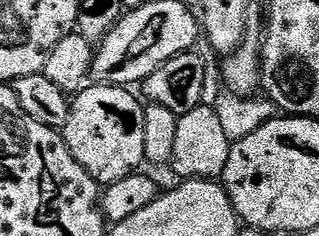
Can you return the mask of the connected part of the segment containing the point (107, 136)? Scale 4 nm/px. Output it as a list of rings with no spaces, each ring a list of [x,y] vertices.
[[[89,84],[71,98],[68,118],[62,130],[70,155],[82,163],[96,184],[107,187],[126,179],[145,164],[142,151],[144,105],[131,88],[122,85]]]

